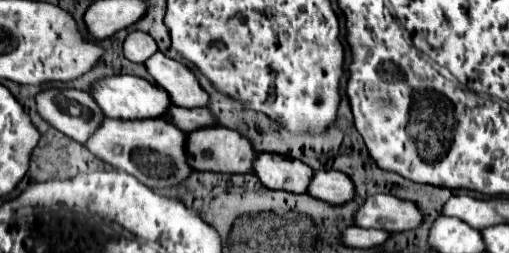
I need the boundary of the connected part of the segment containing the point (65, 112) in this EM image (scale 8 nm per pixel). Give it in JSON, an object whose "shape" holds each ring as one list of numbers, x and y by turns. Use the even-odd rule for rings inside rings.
{"shape":[[54,86,36,96,40,116,62,134,84,144,104,120,100,106,88,92]]}

